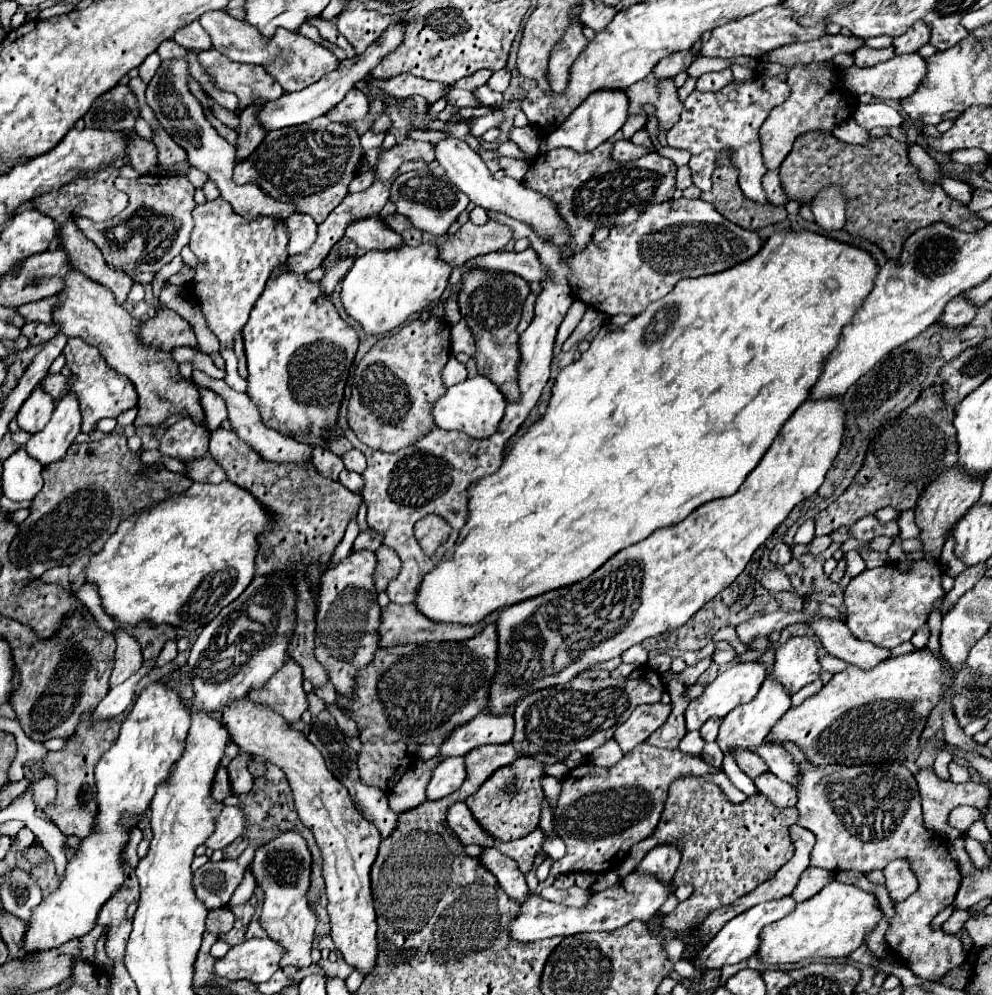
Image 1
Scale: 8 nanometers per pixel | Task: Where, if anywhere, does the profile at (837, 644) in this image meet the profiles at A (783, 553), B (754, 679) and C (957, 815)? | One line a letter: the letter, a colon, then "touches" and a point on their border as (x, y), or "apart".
A: apart
B: apart
C: apart

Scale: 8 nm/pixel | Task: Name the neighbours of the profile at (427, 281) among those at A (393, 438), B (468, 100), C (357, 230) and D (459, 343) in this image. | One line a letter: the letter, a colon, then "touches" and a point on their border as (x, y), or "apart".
A: touches (395, 330)
B: apart
C: touches (386, 249)
D: apart

